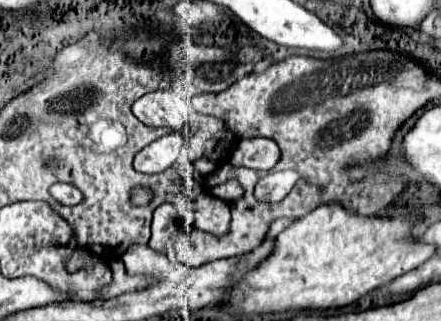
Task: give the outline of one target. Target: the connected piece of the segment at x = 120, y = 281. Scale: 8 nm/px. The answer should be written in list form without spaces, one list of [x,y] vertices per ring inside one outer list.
[[[112,260],[110,266],[112,266],[112,284],[98,290],[100,300],[110,300],[114,296],[120,296],[122,292],[134,292],[150,284],[150,276],[128,276],[122,260]]]

